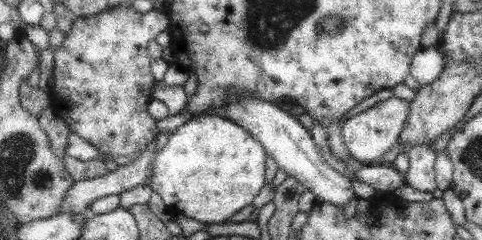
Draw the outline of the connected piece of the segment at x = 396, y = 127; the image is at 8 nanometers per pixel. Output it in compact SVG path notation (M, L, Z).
M389 97L383 102L374 104L365 112L346 120L342 126L342 140L345 142L350 157L355 158L356 162L363 165L379 164L380 157L397 142L398 134L404 128L408 112L408 103Z

